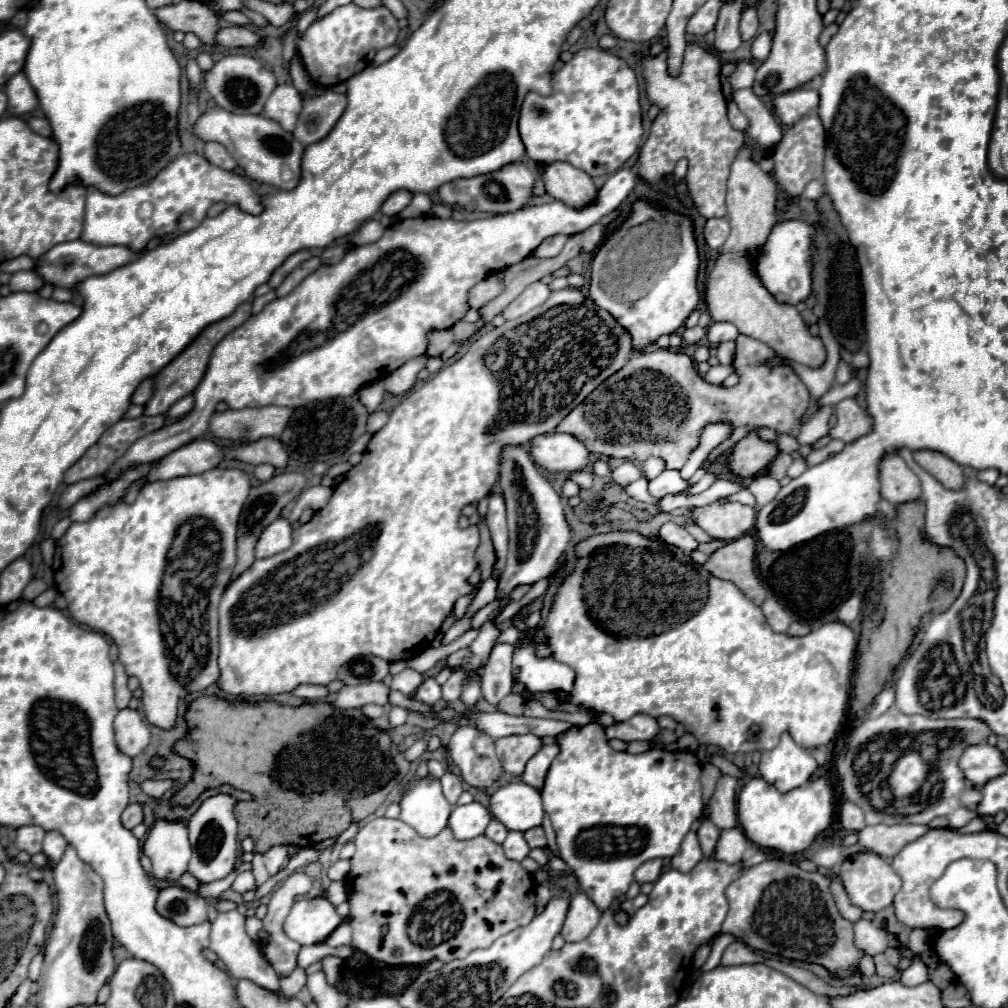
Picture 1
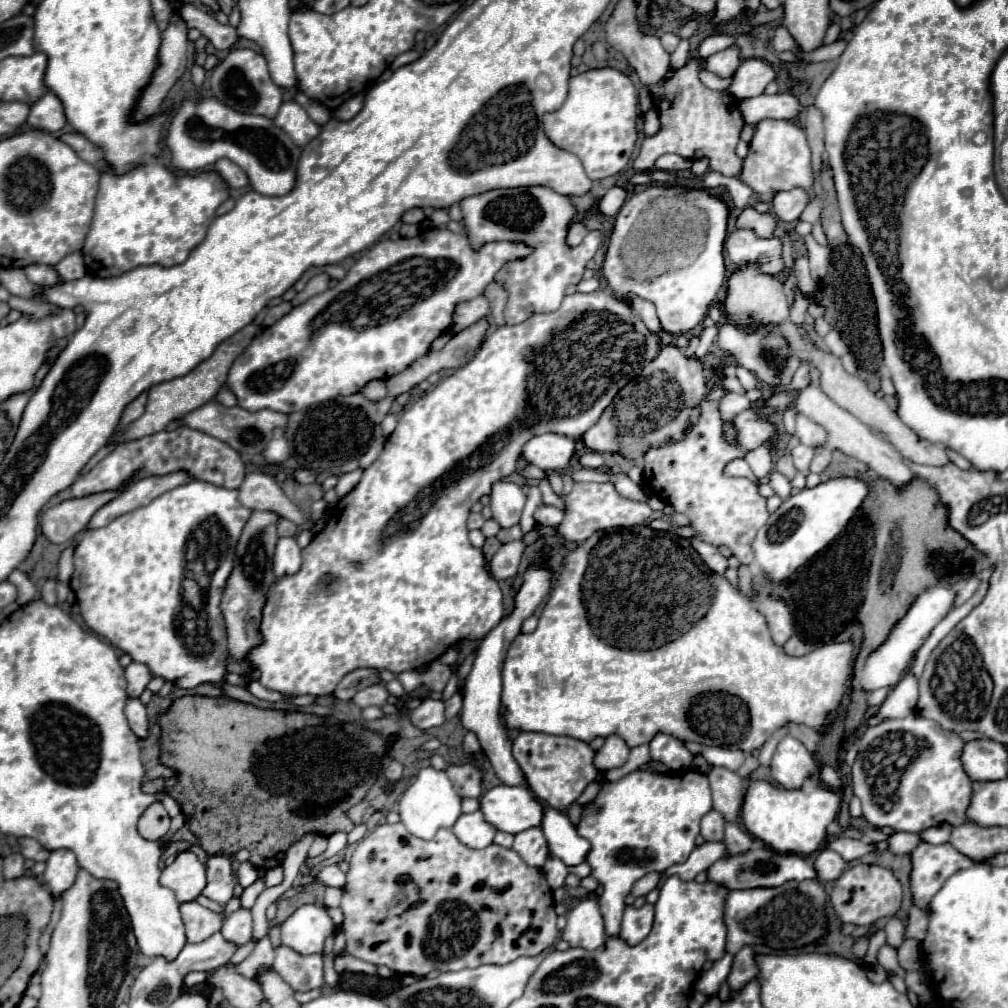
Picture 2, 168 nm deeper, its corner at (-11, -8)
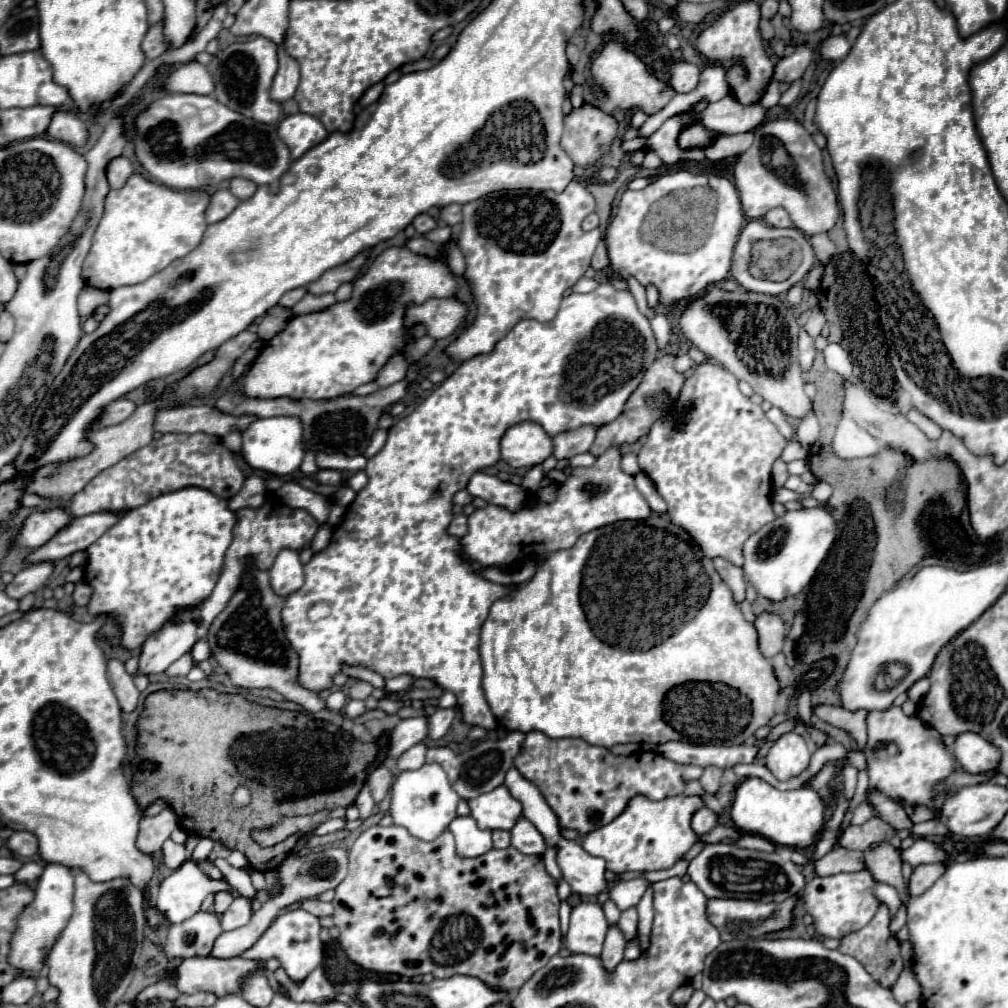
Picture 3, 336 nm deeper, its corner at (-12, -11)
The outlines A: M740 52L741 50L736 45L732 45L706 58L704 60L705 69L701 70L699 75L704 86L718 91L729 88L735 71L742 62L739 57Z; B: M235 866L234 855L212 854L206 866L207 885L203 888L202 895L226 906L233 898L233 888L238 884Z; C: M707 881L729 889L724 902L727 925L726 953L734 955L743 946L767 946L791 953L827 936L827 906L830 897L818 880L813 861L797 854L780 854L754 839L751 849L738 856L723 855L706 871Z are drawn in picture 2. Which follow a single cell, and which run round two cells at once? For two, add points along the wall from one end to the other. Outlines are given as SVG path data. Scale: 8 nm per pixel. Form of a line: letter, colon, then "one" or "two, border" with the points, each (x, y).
A: two, border (705, 69), (719, 76), (732, 77)
B: one
C: two, border (817, 879), (788, 880), (772, 888), (743, 888), (729, 891)

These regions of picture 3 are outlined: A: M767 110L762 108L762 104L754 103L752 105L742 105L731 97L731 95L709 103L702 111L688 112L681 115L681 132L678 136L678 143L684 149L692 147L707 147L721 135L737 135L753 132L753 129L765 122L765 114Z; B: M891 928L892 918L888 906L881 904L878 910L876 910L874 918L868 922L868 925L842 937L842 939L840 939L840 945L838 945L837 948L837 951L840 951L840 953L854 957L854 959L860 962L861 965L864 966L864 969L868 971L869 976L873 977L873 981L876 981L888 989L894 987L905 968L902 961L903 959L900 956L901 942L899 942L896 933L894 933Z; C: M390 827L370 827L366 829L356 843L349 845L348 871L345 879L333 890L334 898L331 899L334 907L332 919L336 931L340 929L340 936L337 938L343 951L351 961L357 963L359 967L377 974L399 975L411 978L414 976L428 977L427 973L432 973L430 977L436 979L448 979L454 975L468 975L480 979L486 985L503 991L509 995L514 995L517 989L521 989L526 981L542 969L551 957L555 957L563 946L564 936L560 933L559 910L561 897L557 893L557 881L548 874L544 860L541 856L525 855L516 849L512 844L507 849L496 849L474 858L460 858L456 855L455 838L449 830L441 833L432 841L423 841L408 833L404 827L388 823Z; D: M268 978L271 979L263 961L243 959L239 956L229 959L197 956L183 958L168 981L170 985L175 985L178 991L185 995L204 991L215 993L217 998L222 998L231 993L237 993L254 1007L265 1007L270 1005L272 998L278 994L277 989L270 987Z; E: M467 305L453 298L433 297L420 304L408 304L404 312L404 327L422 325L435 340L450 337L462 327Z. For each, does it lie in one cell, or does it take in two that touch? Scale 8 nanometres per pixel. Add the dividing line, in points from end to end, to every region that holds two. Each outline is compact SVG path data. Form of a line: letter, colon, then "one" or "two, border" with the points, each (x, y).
A: two, border (682, 129), (697, 120), (707, 130), (713, 130), (719, 135)
B: one
C: one
D: two, border (264, 966), (256, 966), (239, 981), (239, 993)
E: one

